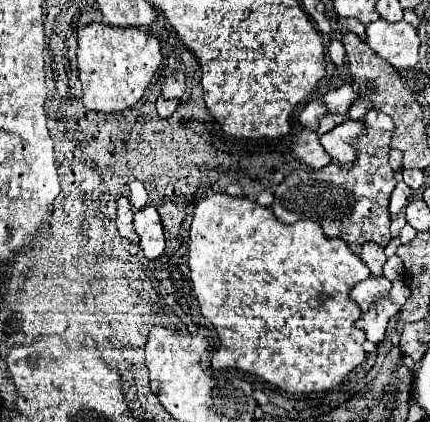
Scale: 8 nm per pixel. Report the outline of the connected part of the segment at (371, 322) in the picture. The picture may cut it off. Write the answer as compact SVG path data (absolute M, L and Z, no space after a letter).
M385 296L385 298L381 298L377 304L373 304L373 308L369 308L369 310L355 322L355 326L361 328L361 330L367 334L367 340L369 340L369 342L379 344L379 342L383 342L383 338L385 338L385 328L387 328L389 318L393 318L399 310L401 310L401 306L395 304L395 302L391 300L391 296Z

